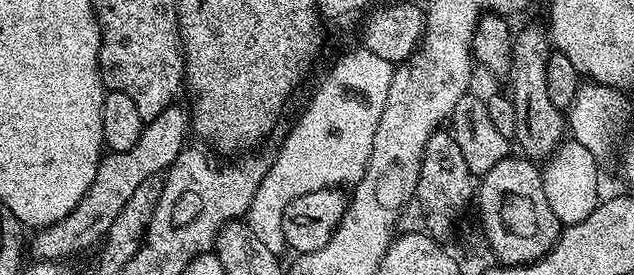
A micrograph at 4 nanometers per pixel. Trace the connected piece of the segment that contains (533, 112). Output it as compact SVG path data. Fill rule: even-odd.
M527 25L514 34L511 42L511 72L509 96L517 111L517 131L513 138L514 144L521 148L522 156L528 159L546 159L559 142L565 137L564 110L553 107L549 103L549 89L545 79L545 67L549 63L553 46L546 28L538 29L535 25Z

